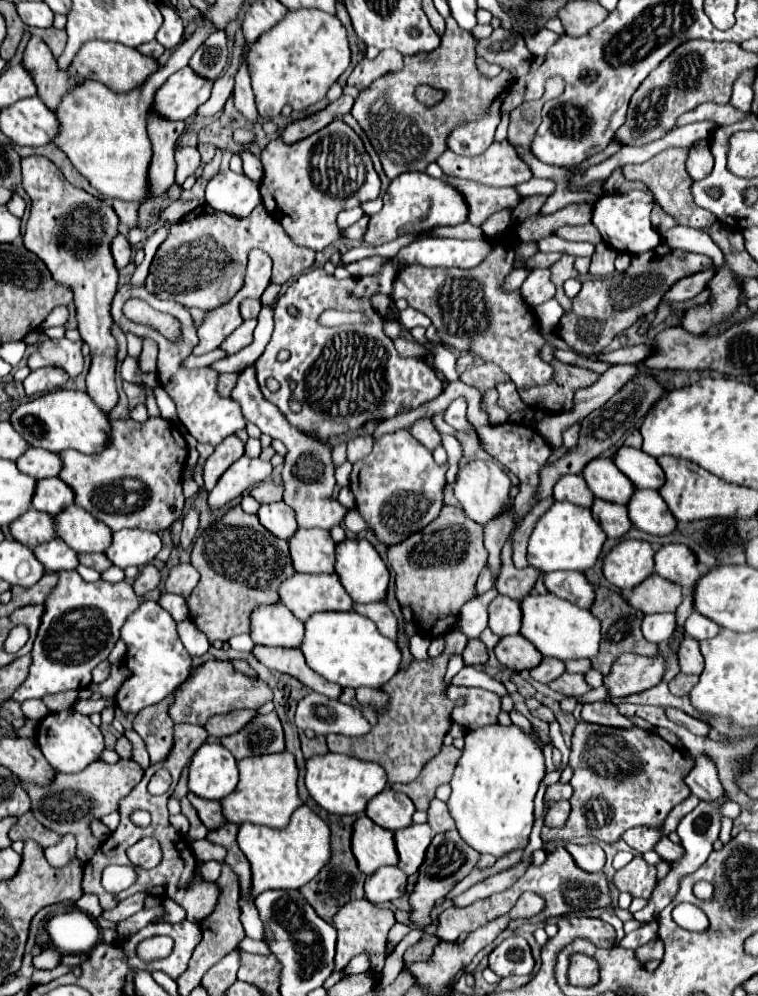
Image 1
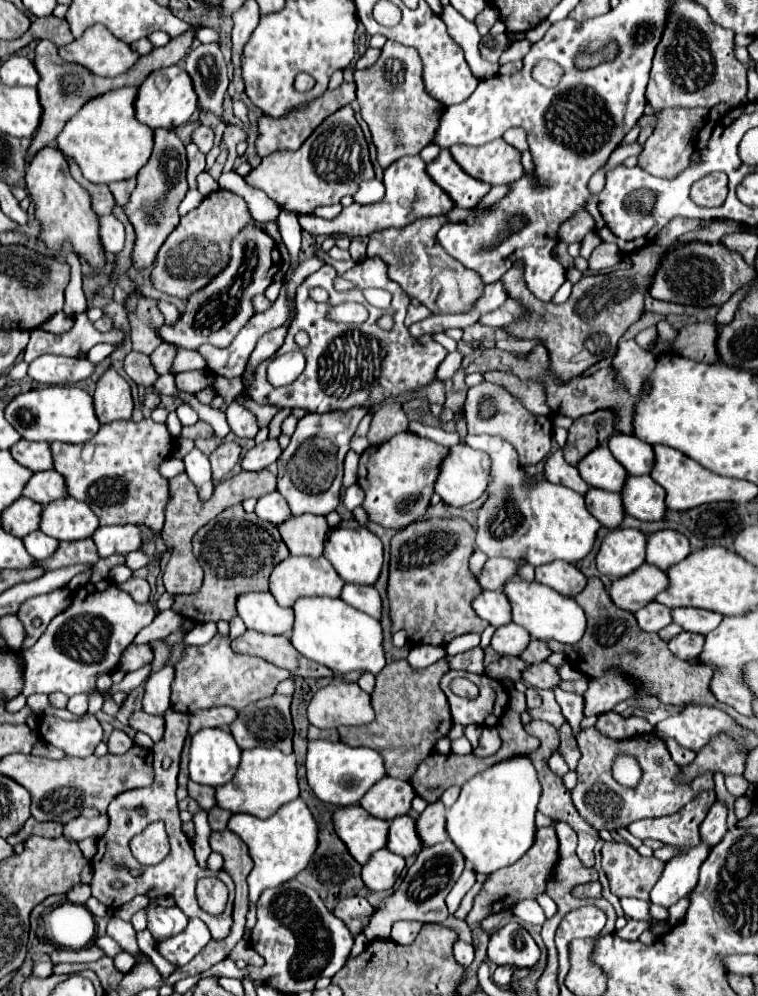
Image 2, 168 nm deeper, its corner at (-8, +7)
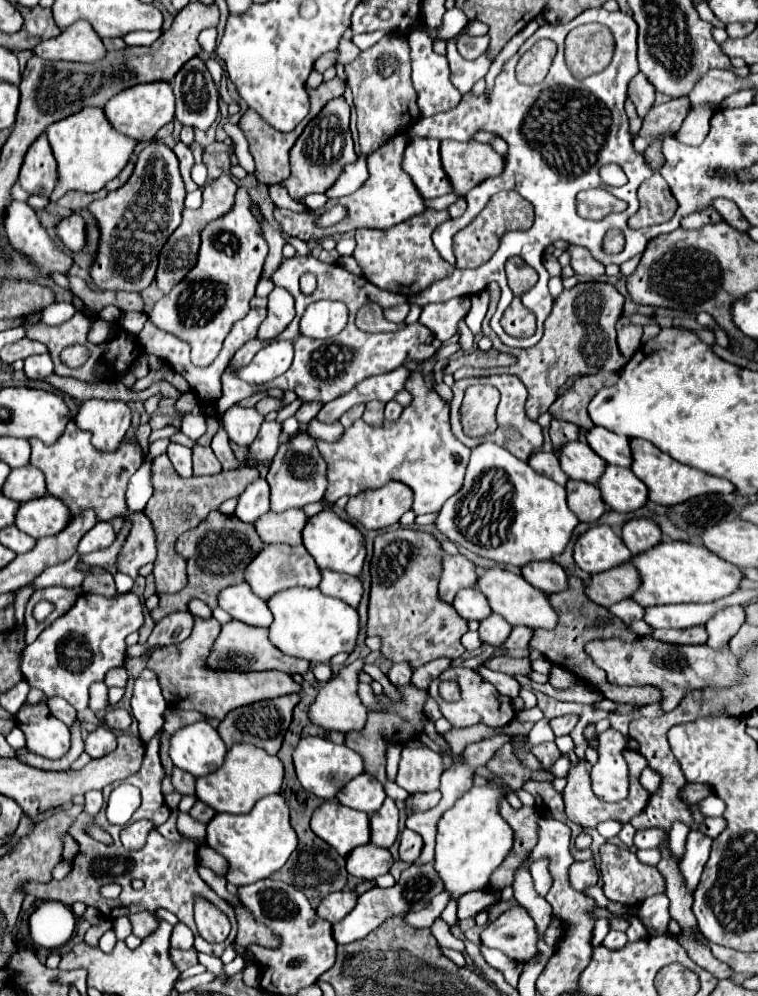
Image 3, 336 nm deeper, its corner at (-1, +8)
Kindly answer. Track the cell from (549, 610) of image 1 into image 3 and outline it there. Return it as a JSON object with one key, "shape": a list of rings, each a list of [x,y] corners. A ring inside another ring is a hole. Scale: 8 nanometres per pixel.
{"shape":[[[493,567],[493,569],[487,569],[485,573],[481,573],[477,587],[489,599],[493,613],[501,615],[511,625],[523,625],[523,627],[531,627],[531,629],[553,629],[559,623],[559,615],[557,615],[557,611],[553,611],[549,597],[543,591],[529,585],[521,575],[515,575],[501,567]]]}

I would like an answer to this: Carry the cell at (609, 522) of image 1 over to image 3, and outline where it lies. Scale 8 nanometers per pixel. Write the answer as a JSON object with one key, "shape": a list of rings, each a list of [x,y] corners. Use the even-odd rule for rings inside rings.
{"shape":[[[583,481],[567,483],[567,501],[571,511],[583,523],[595,523],[605,513],[605,503],[601,499],[601,489]]]}

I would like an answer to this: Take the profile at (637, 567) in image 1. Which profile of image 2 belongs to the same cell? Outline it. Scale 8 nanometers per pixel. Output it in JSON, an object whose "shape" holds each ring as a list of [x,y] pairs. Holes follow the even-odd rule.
{"shape":[[[634,528],[610,530],[596,554],[596,568],[610,578],[622,578],[644,564],[646,536]]]}

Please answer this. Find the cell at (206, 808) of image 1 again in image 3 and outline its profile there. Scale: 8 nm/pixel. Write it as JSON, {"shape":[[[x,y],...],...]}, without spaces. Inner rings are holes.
{"shape":[[[173,769],[173,787],[175,787],[175,791],[179,791],[181,795],[191,795],[191,797],[195,797],[195,777],[193,775],[189,775],[187,771],[181,771],[181,769]]]}

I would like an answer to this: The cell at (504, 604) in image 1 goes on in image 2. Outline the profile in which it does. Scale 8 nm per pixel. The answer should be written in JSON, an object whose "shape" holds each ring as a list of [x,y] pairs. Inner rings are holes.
{"shape":[[[484,590],[472,600],[474,612],[490,622],[492,626],[504,626],[512,622],[512,612],[508,608],[508,598],[500,590]]]}

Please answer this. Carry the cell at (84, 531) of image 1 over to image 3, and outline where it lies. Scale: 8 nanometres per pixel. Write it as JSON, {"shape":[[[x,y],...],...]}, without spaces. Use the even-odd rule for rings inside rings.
{"shape":[[[45,495],[45,497],[23,503],[17,511],[15,525],[23,533],[35,539],[41,539],[41,537],[57,535],[59,531],[63,531],[65,525],[69,525],[69,517],[73,515],[69,507],[61,503],[61,499],[53,495]]]}

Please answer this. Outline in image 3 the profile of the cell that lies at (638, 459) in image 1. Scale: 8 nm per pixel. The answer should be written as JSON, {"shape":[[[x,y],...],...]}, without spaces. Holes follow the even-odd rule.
{"shape":[[[593,427],[587,433],[587,443],[609,465],[617,465],[617,467],[631,467],[633,465],[629,439],[625,435],[607,431],[605,427]]]}

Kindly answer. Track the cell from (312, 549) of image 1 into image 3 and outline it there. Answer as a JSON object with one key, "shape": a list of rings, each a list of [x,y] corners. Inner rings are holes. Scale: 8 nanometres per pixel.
{"shape":[[[289,509],[285,513],[269,511],[261,519],[255,521],[255,529],[265,543],[289,543],[303,545],[301,529],[307,523],[307,515],[303,509]]]}

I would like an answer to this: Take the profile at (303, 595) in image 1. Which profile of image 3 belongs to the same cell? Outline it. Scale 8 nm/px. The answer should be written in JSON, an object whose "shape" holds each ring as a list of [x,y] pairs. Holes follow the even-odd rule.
{"shape":[[[267,545],[245,569],[245,581],[251,585],[253,593],[263,601],[269,601],[275,593],[293,589],[293,587],[319,587],[321,573],[315,559],[309,555],[305,547],[291,547],[291,545]]]}

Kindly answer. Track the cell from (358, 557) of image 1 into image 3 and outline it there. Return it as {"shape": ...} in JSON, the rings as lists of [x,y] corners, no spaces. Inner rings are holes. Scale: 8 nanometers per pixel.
{"shape":[[[321,511],[319,515],[309,517],[309,521],[303,529],[303,545],[313,555],[319,569],[341,571],[341,573],[357,575],[357,577],[361,575],[361,569],[363,569],[363,563],[367,557],[365,539],[355,525],[351,525],[349,521],[343,521],[333,511]]]}

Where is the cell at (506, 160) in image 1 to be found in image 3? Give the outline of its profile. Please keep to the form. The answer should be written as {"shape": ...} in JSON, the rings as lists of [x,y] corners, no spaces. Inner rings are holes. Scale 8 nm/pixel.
{"shape":[[[441,141],[441,163],[455,193],[467,195],[481,179],[501,175],[505,159],[487,143]]]}

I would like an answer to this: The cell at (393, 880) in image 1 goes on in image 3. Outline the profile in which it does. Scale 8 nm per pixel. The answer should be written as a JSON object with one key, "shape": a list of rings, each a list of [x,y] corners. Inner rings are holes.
{"shape":[[[371,843],[357,847],[347,855],[349,875],[353,875],[361,881],[373,881],[379,875],[389,873],[391,865],[393,865],[393,857],[391,857],[389,849],[381,849]]]}

